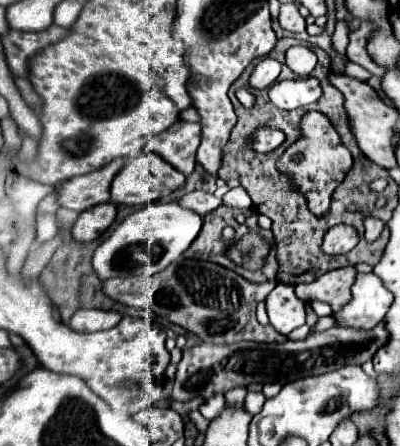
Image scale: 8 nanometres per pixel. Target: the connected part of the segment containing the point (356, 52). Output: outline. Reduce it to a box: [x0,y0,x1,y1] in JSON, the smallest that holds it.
[346,25,382,77]

